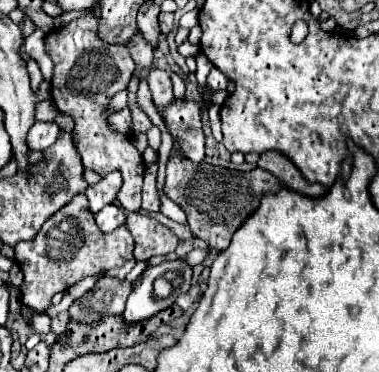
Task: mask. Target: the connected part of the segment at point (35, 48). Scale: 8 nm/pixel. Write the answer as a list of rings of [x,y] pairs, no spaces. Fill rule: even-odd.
[[[37,28],[30,36],[24,39],[24,50],[28,56],[34,59],[46,81],[51,81],[53,76],[54,64],[44,48],[45,34]]]

